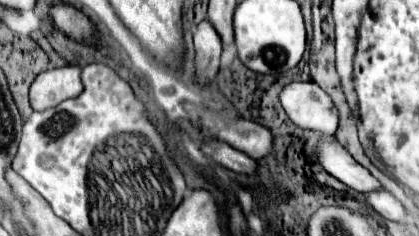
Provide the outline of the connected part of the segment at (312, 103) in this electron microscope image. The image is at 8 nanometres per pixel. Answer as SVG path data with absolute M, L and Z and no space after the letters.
M291 82L281 92L281 104L287 116L301 128L335 134L339 112L331 96L315 82Z

